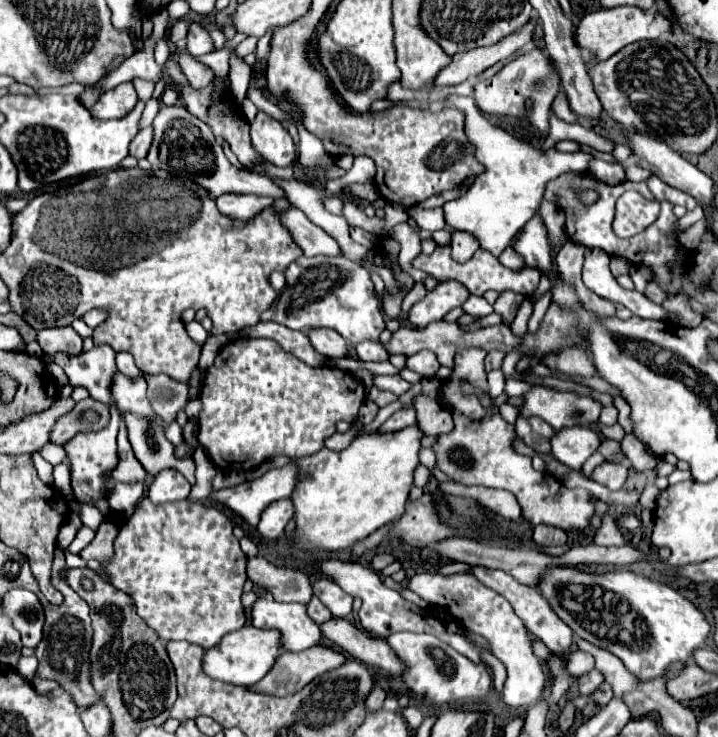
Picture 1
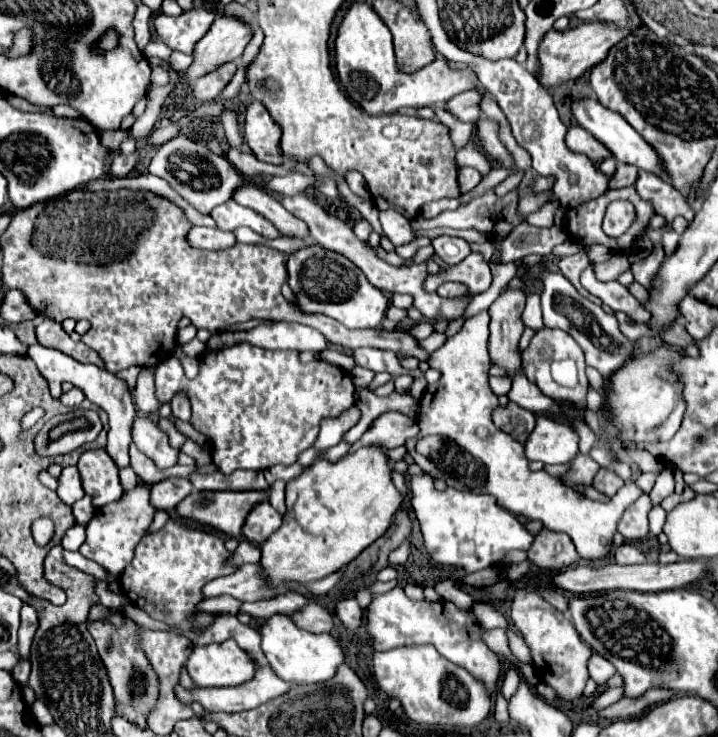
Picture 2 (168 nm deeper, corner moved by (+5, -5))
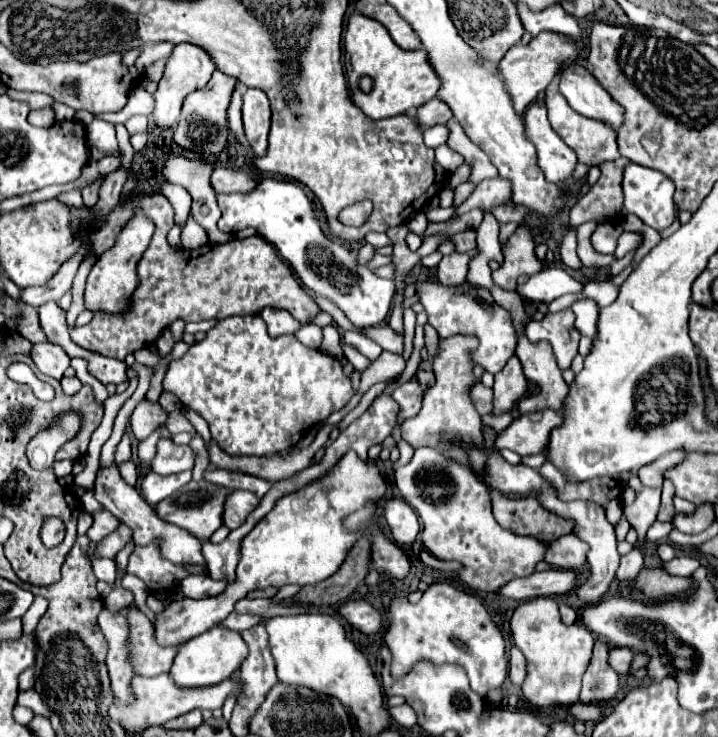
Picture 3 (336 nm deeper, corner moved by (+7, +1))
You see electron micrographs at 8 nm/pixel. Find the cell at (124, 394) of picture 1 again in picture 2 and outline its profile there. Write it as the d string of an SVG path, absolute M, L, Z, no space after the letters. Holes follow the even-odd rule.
M136 417L132 439L140 451L150 455L158 469L174 467L178 461L178 449L172 449L168 443L168 435L160 431L160 427L148 417Z

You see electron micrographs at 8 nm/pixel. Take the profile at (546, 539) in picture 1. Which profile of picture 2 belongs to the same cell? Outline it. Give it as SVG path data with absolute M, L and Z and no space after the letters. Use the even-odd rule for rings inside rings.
M544 529L536 535L532 547L528 549L528 559L540 569L560 571L580 561L580 555L572 543L572 539L564 533L552 533Z

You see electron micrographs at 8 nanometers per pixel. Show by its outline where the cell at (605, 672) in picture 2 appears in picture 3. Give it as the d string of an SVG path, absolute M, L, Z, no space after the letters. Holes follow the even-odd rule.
M610 649L610 663L612 663L612 669L616 669L618 675L628 673L632 657L634 655L632 655L630 649Z

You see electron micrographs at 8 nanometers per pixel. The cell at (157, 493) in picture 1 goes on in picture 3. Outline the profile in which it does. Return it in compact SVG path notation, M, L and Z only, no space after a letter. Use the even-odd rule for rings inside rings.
M192 471L188 473L174 473L174 475L158 475L158 473L146 473L142 477L142 497L150 503L150 505L158 505L164 497L170 497L176 489L184 487L186 483L192 481Z

